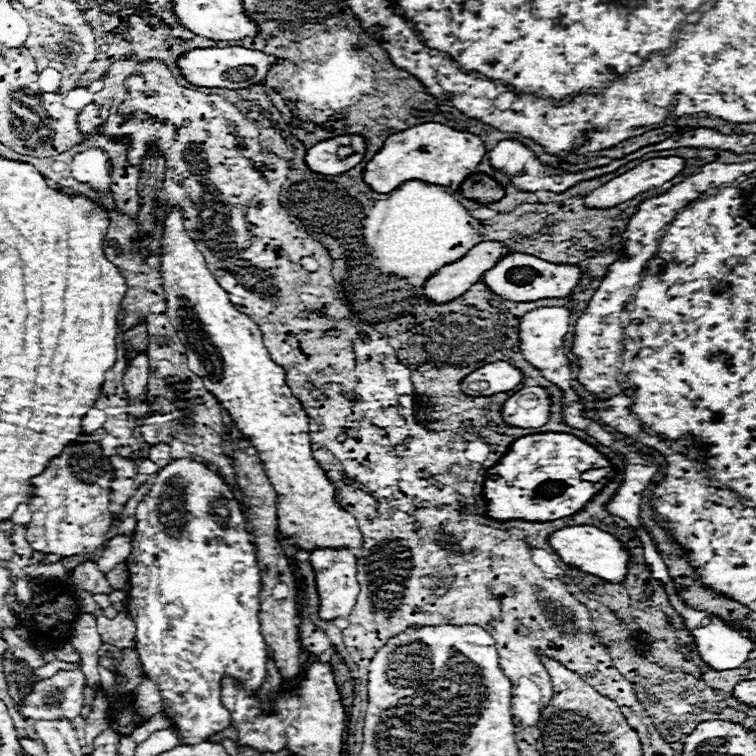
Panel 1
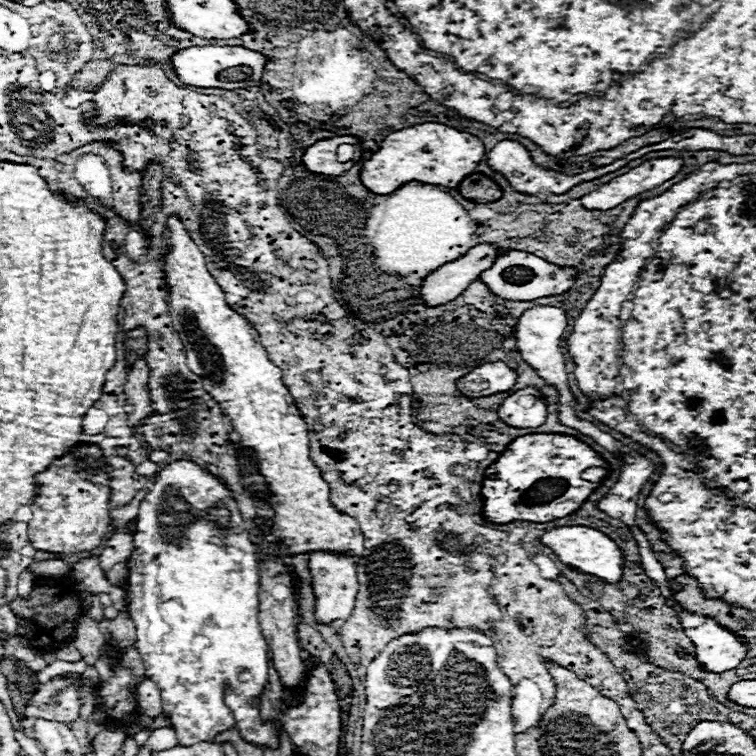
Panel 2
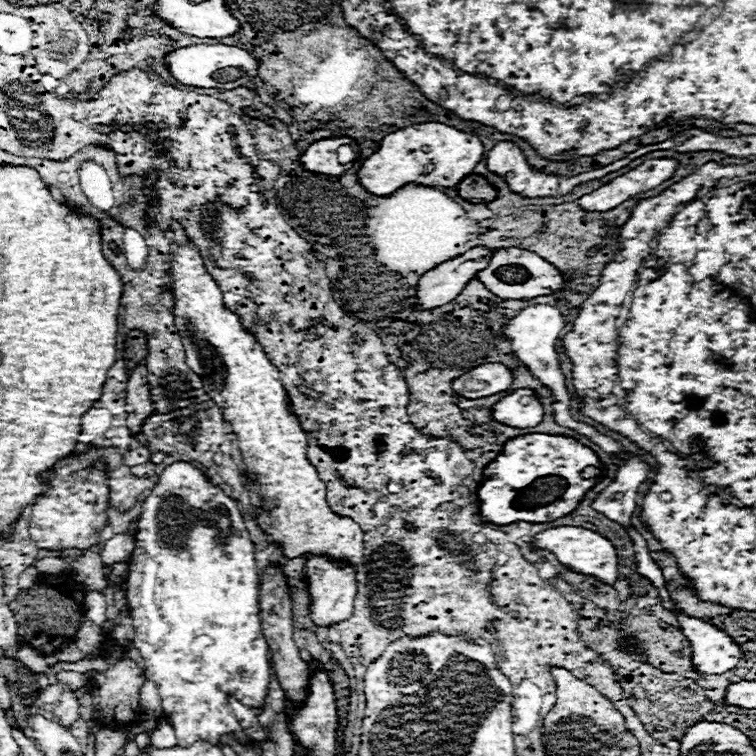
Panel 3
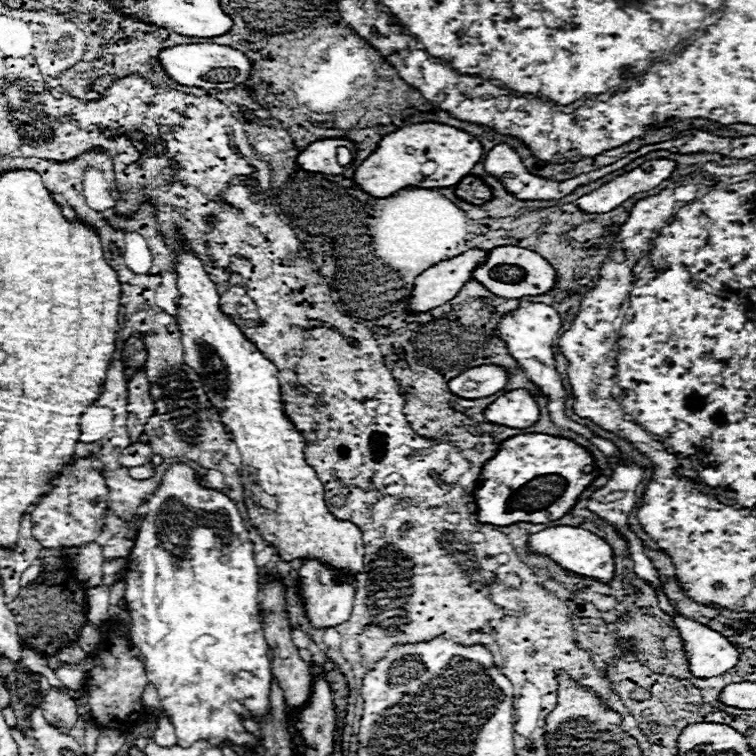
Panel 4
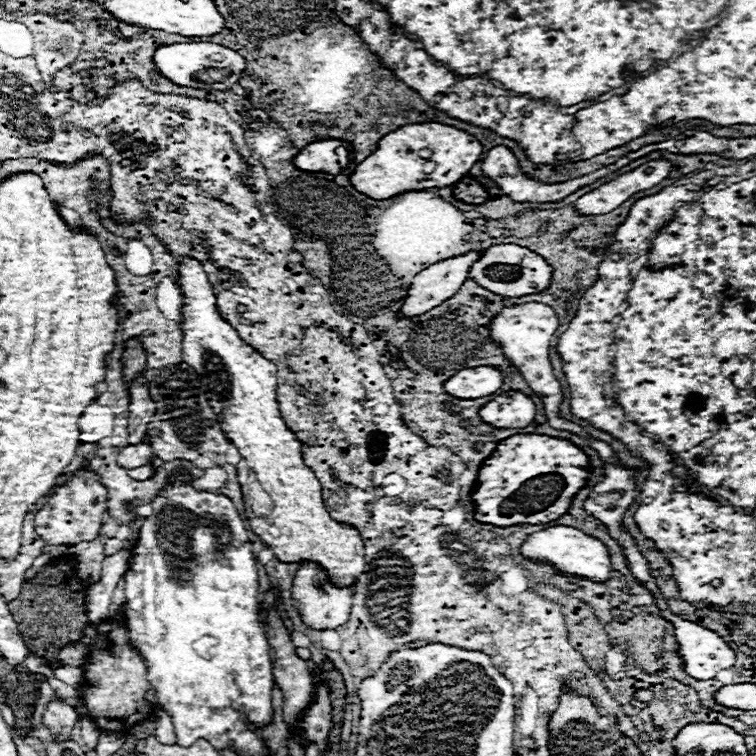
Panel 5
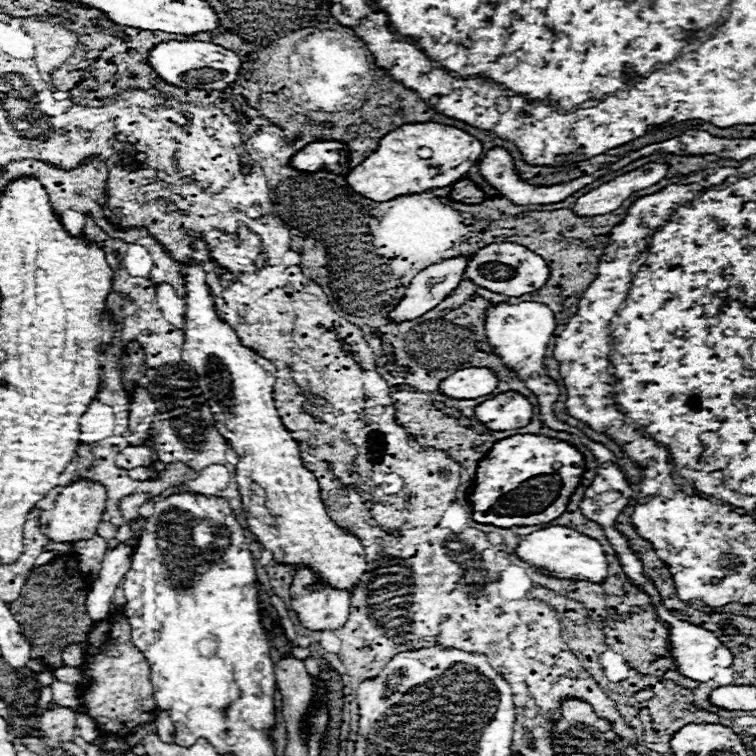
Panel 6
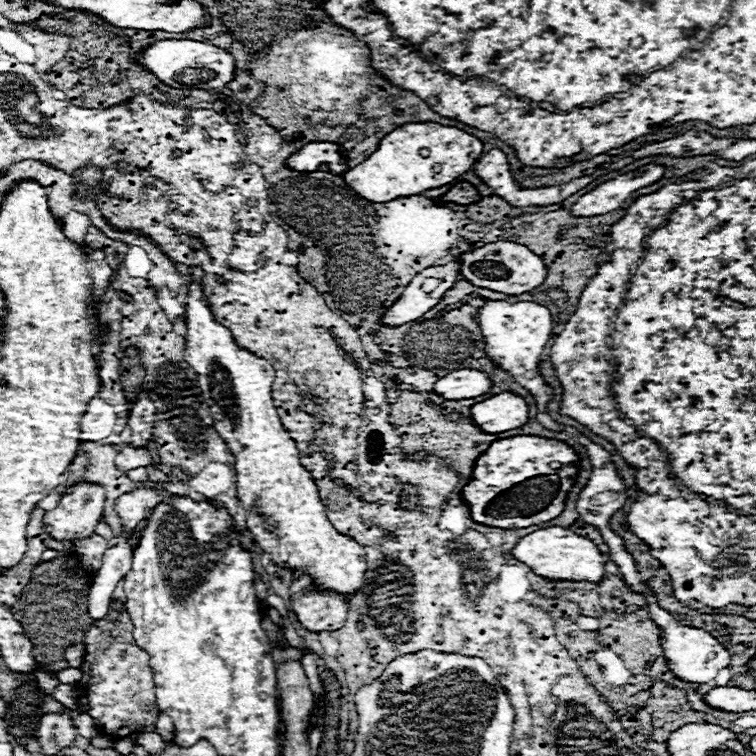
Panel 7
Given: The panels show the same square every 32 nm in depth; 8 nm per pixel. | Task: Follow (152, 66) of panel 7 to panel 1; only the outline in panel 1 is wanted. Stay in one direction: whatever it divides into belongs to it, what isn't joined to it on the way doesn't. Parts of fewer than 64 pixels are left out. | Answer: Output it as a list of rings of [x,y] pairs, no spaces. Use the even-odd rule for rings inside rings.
[[[224,46],[224,48],[194,48],[190,52],[186,52],[184,56],[180,56],[176,60],[176,66],[182,74],[182,78],[188,84],[194,86],[206,86],[206,88],[228,88],[228,90],[236,90],[236,88],[248,88],[254,84],[260,84],[268,72],[268,66],[274,64],[276,58],[268,56],[264,52],[258,50],[248,50],[242,46]],[[244,66],[252,66],[254,74],[244,74],[244,76],[236,76],[236,78],[228,78],[226,74],[230,72],[244,72]]]

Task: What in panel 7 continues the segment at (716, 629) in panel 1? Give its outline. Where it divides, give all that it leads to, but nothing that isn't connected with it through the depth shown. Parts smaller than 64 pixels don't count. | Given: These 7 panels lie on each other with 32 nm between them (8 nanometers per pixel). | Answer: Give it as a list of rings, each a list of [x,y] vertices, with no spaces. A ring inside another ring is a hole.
[[[682,628],[682,634],[674,632],[674,638],[670,642],[672,642],[672,648],[664,648],[664,658],[668,660],[670,672],[684,682],[706,684],[714,680],[722,668],[730,666],[728,650],[708,632],[700,632],[698,628],[694,628],[694,634],[686,634],[686,628]]]

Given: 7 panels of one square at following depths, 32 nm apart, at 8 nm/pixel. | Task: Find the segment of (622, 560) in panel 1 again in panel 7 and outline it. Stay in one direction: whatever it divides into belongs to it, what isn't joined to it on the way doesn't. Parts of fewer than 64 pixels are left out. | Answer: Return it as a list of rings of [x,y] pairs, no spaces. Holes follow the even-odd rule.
[[[550,526],[536,530],[516,542],[516,546],[510,550],[510,554],[530,566],[534,574],[546,578],[546,580],[588,580],[598,582],[604,576],[604,558],[600,550],[584,536],[574,534],[568,528]]]

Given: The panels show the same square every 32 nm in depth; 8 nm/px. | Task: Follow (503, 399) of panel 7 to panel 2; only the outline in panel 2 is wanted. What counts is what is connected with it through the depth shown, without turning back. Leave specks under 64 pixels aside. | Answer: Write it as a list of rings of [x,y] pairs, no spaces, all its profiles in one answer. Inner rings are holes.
[[[522,388],[504,398],[498,418],[514,428],[536,428],[546,420],[546,404],[536,388]]]

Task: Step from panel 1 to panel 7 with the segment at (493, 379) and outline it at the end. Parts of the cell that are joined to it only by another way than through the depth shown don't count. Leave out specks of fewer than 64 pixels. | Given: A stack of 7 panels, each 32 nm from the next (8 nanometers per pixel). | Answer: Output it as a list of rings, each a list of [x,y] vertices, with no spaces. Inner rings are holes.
[[[454,370],[440,378],[434,384],[434,392],[442,396],[444,400],[462,400],[462,398],[476,398],[488,392],[490,380],[484,372],[480,370]]]

